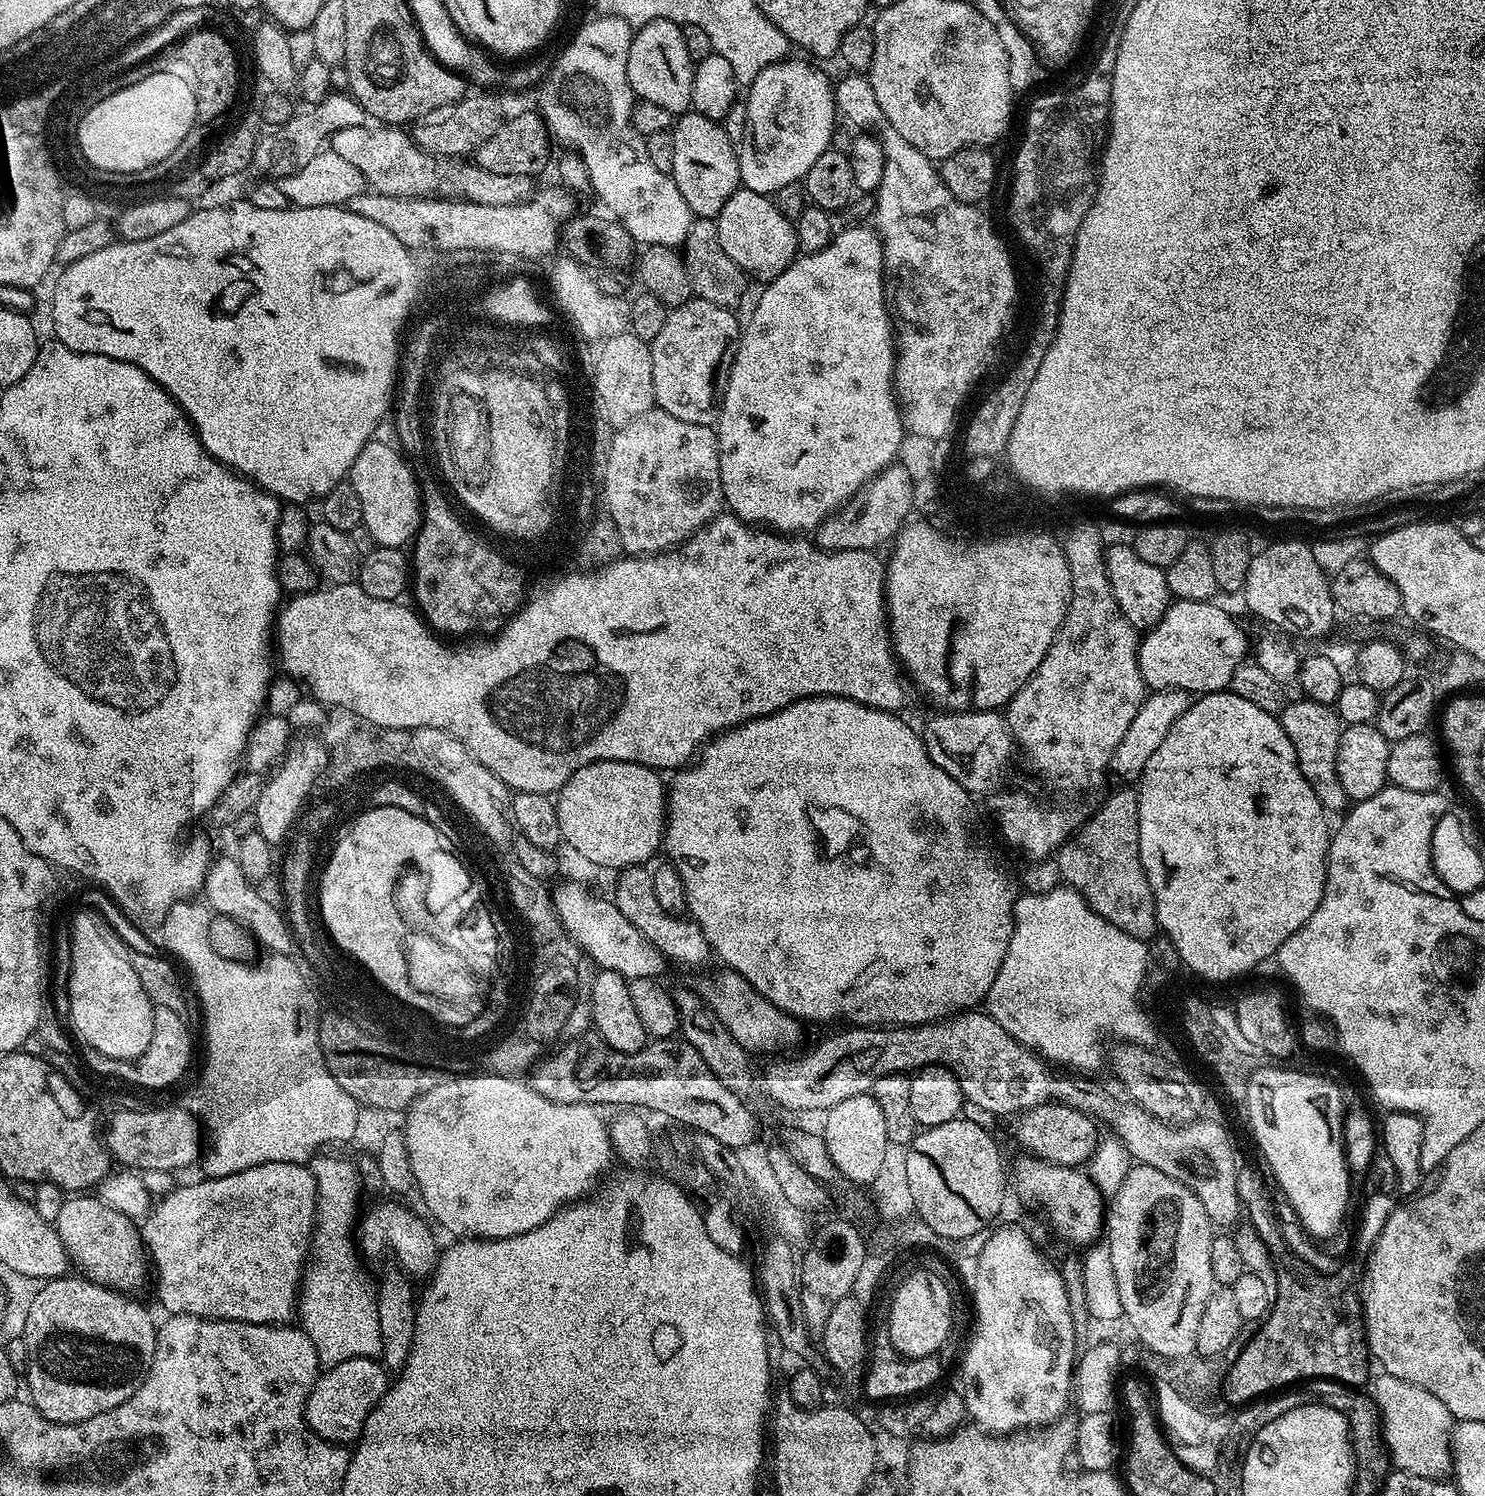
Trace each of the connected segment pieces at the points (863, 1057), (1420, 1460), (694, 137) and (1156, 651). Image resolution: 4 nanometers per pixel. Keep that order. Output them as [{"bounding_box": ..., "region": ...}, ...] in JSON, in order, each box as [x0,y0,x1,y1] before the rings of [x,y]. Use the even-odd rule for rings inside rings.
[{"bounding_box":[762,1010,1242,1230],"region":[[[965,1010],[950,1016],[945,1016],[943,1020],[934,1020],[930,1024],[914,1024],[911,1026],[848,1026],[843,1029],[845,1032],[840,1032],[837,1036],[828,1036],[821,1044],[813,1046],[809,1052],[804,1052],[801,1056],[796,1056],[793,1060],[776,1060],[764,1072],[764,1080],[762,1076],[762,1088],[768,1091],[768,1096],[772,1100],[777,1100],[784,1108],[789,1108],[792,1112],[820,1112],[819,1114],[827,1113],[829,1108],[838,1106],[838,1102],[846,1102],[846,1098],[854,1098],[855,1096],[862,1096],[872,1091],[872,1083],[878,1078],[882,1078],[886,1074],[898,1074],[899,1072],[905,1074],[915,1073],[921,1068],[938,1067],[950,1070],[950,1074],[954,1074],[958,1078],[958,1086],[962,1086],[962,1094],[965,1101],[969,1105],[973,1104],[976,1108],[981,1108],[984,1112],[993,1112],[996,1116],[1008,1116],[1019,1114],[1027,1109],[1038,1106],[1039,1104],[1069,1104],[1072,1108],[1076,1108],[1080,1112],[1087,1112],[1093,1118],[1099,1118],[1101,1121],[1109,1120],[1112,1123],[1115,1139],[1119,1140],[1124,1145],[1125,1150],[1128,1151],[1129,1157],[1135,1163],[1145,1164],[1146,1166],[1154,1166],[1154,1170],[1162,1170],[1162,1174],[1166,1174],[1170,1178],[1174,1178],[1178,1182],[1182,1182],[1189,1190],[1198,1198],[1198,1202],[1202,1202],[1202,1210],[1206,1210],[1206,1214],[1212,1219],[1213,1225],[1217,1229],[1224,1230],[1229,1226],[1235,1225],[1242,1216],[1242,1205],[1238,1198],[1238,1190],[1236,1189],[1236,1170],[1238,1161],[1236,1161],[1236,1152],[1232,1149],[1232,1136],[1219,1124],[1216,1120],[1204,1120],[1205,1118],[1197,1118],[1189,1123],[1173,1126],[1159,1120],[1157,1116],[1151,1116],[1147,1110],[1140,1108],[1137,1104],[1131,1102],[1123,1102],[1124,1104],[1115,1104],[1098,1085],[1092,1081],[1092,1078],[1085,1078],[1080,1074],[1065,1074],[1063,1071],[1057,1070],[1053,1065],[1040,1059],[1037,1053],[1033,1052],[1031,1048],[1020,1044],[1015,1040],[1009,1032],[1002,1030],[1002,1026],[998,1026],[998,1022],[994,1022],[994,1018],[989,1016],[984,1010]]]},{"bounding_box":[1374,1374,1454,1480],"region":[[[1380,1374],[1376,1380],[1374,1404],[1380,1413],[1384,1443],[1388,1445],[1393,1469],[1431,1480],[1447,1477],[1451,1473],[1454,1421],[1450,1410],[1446,1410],[1446,1406],[1442,1406],[1430,1390],[1402,1382],[1402,1378]]]},{"bounding_box":[670,110,741,218],"region":[[[691,110],[677,115],[670,131],[674,138],[674,166],[670,173],[672,181],[678,186],[682,198],[686,198],[686,206],[692,211],[693,217],[715,218],[722,206],[726,206],[726,198],[730,198],[730,194],[741,187],[737,145],[726,134],[721,121],[711,120]]]},{"bounding_box":[1140,599,1249,694],"region":[[[1173,599],[1159,622],[1143,633],[1140,640],[1140,669],[1145,685],[1152,690],[1180,688],[1189,694],[1222,692],[1228,688],[1236,667],[1245,663],[1247,656],[1244,655],[1247,652],[1249,655],[1248,636],[1243,626],[1234,617],[1228,616],[1226,609],[1219,608],[1212,600]]]}]

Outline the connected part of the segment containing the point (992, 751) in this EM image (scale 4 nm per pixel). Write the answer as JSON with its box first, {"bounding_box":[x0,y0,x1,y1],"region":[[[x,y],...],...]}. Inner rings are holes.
{"bounding_box":[922,710,1014,794],"region":[[[969,710],[966,712],[941,711],[940,716],[932,716],[922,727],[922,739],[926,754],[958,786],[973,794],[988,792],[992,794],[1001,787],[1008,763],[1012,760],[1014,741],[1008,729],[1008,721],[996,710]]]}

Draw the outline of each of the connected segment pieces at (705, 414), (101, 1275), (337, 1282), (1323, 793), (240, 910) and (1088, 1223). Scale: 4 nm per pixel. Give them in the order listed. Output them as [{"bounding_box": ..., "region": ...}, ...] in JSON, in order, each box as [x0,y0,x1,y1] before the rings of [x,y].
[{"bounding_box":[650,298,742,426],"region":[[[693,298],[685,302],[682,306],[671,309],[666,318],[666,326],[662,326],[662,331],[658,333],[658,338],[654,338],[650,342],[652,350],[652,361],[654,362],[654,394],[656,395],[655,407],[659,411],[670,414],[674,418],[678,418],[682,422],[694,422],[695,424],[706,424],[709,426],[715,425],[718,419],[718,409],[722,399],[721,393],[718,391],[718,384],[716,388],[716,379],[723,377],[726,372],[726,366],[732,363],[732,353],[735,349],[737,340],[740,339],[742,331],[741,321],[736,321],[737,313],[730,308],[723,308],[714,302],[706,302],[699,298]]]},{"bounding_box":[54,1195,150,1294],"region":[[[69,1195],[58,1211],[54,1227],[68,1251],[71,1267],[83,1279],[105,1284],[125,1294],[135,1293],[135,1288],[142,1287],[147,1276],[149,1279],[150,1260],[137,1221],[112,1209],[95,1195]]]},{"bounding_box":[298,1154,382,1369],"region":[[[317,1154],[310,1161],[316,1183],[316,1222],[312,1230],[310,1259],[305,1263],[298,1293],[298,1324],[310,1338],[310,1342],[314,1342],[314,1350],[321,1365],[325,1369],[330,1369],[342,1362],[350,1362],[350,1358],[379,1357],[382,1339],[374,1284],[368,1281],[368,1276],[360,1265],[362,1256],[354,1239],[354,1233],[358,1228],[356,1207],[359,1206],[360,1194],[362,1195],[361,1174],[355,1163],[352,1165],[340,1156],[324,1155]]]},{"bounding_box":[1278,698,1350,813],"region":[[[1307,698],[1289,700],[1278,713],[1278,719],[1282,730],[1286,730],[1286,738],[1290,738],[1294,746],[1294,754],[1306,782],[1310,782],[1314,794],[1318,794],[1318,802],[1324,805],[1329,813],[1336,812],[1339,808],[1347,809],[1350,801],[1346,790],[1342,790],[1342,781],[1338,779],[1338,742],[1342,725],[1335,707]]]},{"bounding_box":[202,855,294,954],"region":[[[235,855],[220,856],[211,861],[208,865],[208,873],[204,879],[202,889],[203,899],[207,907],[211,909],[216,916],[227,916],[235,918],[246,929],[247,935],[253,941],[256,940],[262,947],[268,948],[272,954],[288,954],[294,948],[294,935],[289,927],[285,913],[275,908],[264,896],[259,896],[252,889],[253,881],[238,866]]]},{"bounding_box":[1010,1154,1106,1246],"region":[[[1020,1154],[1016,1165],[1013,1168],[1011,1165],[1010,1180],[1016,1183],[1016,1192],[1022,1199],[1044,1208],[1044,1216],[1058,1239],[1083,1246],[1091,1246],[1101,1239],[1106,1228],[1106,1200],[1087,1171]]]}]

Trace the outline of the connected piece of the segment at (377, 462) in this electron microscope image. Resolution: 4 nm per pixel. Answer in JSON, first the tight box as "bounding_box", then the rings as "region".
{"bounding_box":[350,438,422,549],"region":[[[373,438],[366,446],[362,446],[358,458],[354,458],[350,483],[358,493],[358,499],[362,501],[363,525],[370,532],[374,544],[382,548],[403,549],[420,530],[422,488],[419,483],[416,485],[416,476],[412,473],[411,466],[400,457],[401,449],[396,446],[391,448],[386,441],[380,439]]]}

